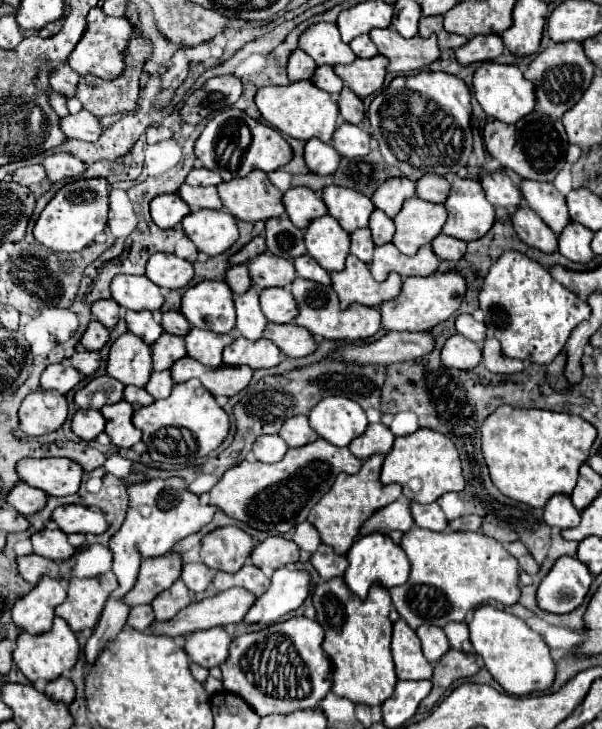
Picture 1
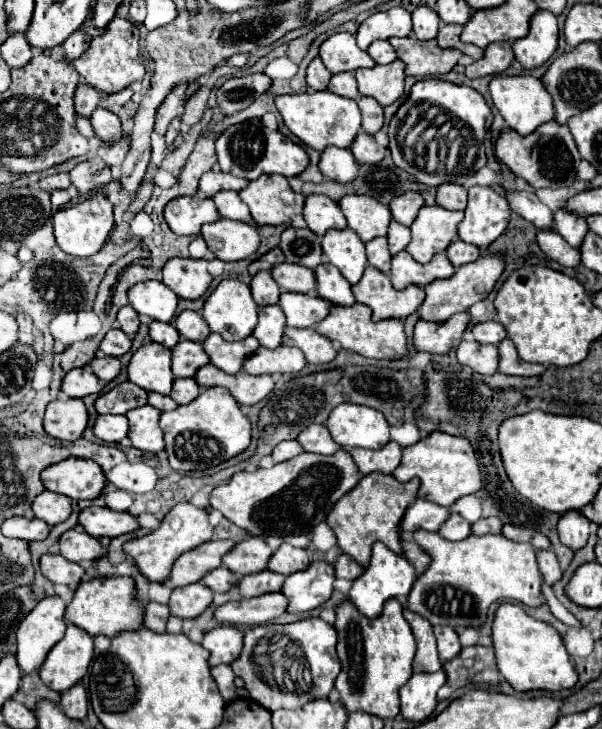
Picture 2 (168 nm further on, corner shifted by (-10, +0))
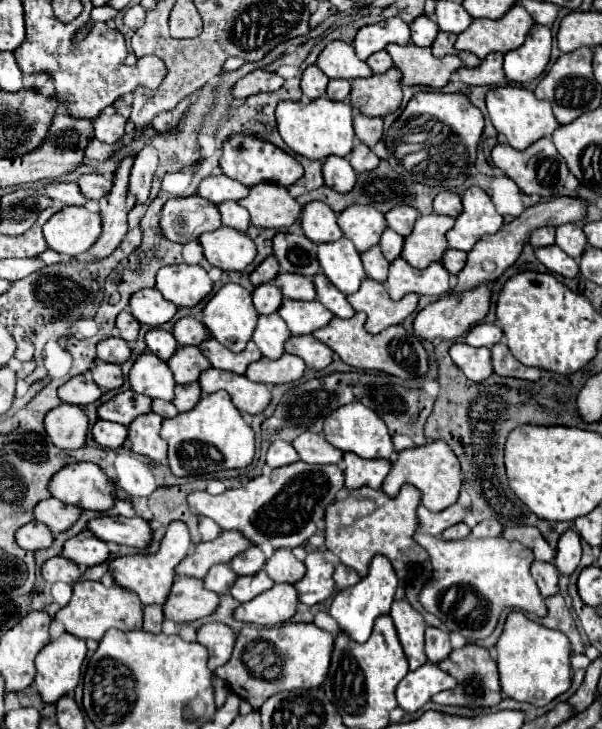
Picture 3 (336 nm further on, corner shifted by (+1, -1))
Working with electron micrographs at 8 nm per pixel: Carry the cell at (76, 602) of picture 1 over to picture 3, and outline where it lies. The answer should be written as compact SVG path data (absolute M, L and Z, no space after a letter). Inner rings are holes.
M79 580L73 584L71 602L57 612L55 620L65 626L65 632L69 632L77 638L83 638L83 640L87 640L87 638L101 640L109 628L117 628L117 630L141 630L143 628L145 632L157 634L157 632L161 632L163 608L145 606L141 610L141 600L137 598L137 594L131 594L117 584L111 588L105 588L101 582ZM143 612L145 612L145 624L143 624Z

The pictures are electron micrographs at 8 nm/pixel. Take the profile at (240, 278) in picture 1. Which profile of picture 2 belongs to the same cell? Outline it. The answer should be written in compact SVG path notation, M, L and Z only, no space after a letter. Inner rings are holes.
M270 271L256 273L256 275L252 277L250 289L252 289L254 301L256 301L260 307L262 307L262 305L274 305L274 303L278 303L280 287L278 287L276 281L270 277Z

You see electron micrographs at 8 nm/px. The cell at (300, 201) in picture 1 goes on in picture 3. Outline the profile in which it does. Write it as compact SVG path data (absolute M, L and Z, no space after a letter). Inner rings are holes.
M309 202L303 208L301 226L305 236L315 244L335 242L343 236L341 228L337 226L337 214L325 206L325 202Z

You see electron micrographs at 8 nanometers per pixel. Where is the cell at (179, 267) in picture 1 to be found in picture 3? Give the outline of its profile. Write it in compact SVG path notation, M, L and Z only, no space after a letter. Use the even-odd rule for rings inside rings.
M177 264L177 266L163 266L157 272L157 290L169 302L193 308L211 294L213 282L209 280L205 268Z

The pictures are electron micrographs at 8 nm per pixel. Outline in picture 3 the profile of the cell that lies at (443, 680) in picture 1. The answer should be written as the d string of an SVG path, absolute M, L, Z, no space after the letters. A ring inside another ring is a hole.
M467 644L459 650L453 650L449 658L445 658L441 664L441 670L451 674L457 680L457 686L453 690L445 690L437 696L433 696L433 702L443 706L467 706L467 708L489 708L497 706L503 700L499 674L497 674L497 662L491 656L487 648L481 648L477 644Z

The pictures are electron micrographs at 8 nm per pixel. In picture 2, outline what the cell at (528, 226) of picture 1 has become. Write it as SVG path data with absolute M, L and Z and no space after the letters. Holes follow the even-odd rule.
M540 229L538 245L550 259L558 261L564 267L576 267L580 263L580 251L570 247L554 229Z

